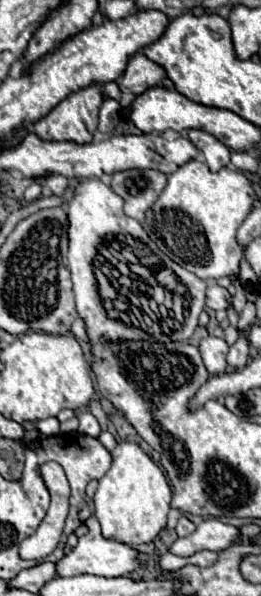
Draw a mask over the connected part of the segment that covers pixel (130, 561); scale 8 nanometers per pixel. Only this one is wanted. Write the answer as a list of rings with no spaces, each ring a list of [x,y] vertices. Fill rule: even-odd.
[[[95,515],[90,516],[85,522],[89,527],[87,535],[79,537],[79,543],[75,545],[73,551],[69,551],[59,563],[57,563],[57,573],[59,577],[71,577],[71,575],[83,575],[83,573],[91,573],[91,575],[101,575],[101,577],[119,577],[119,575],[129,575],[131,571],[141,569],[139,563],[139,551],[127,543],[115,541],[115,539],[107,539],[101,535],[101,527]]]

